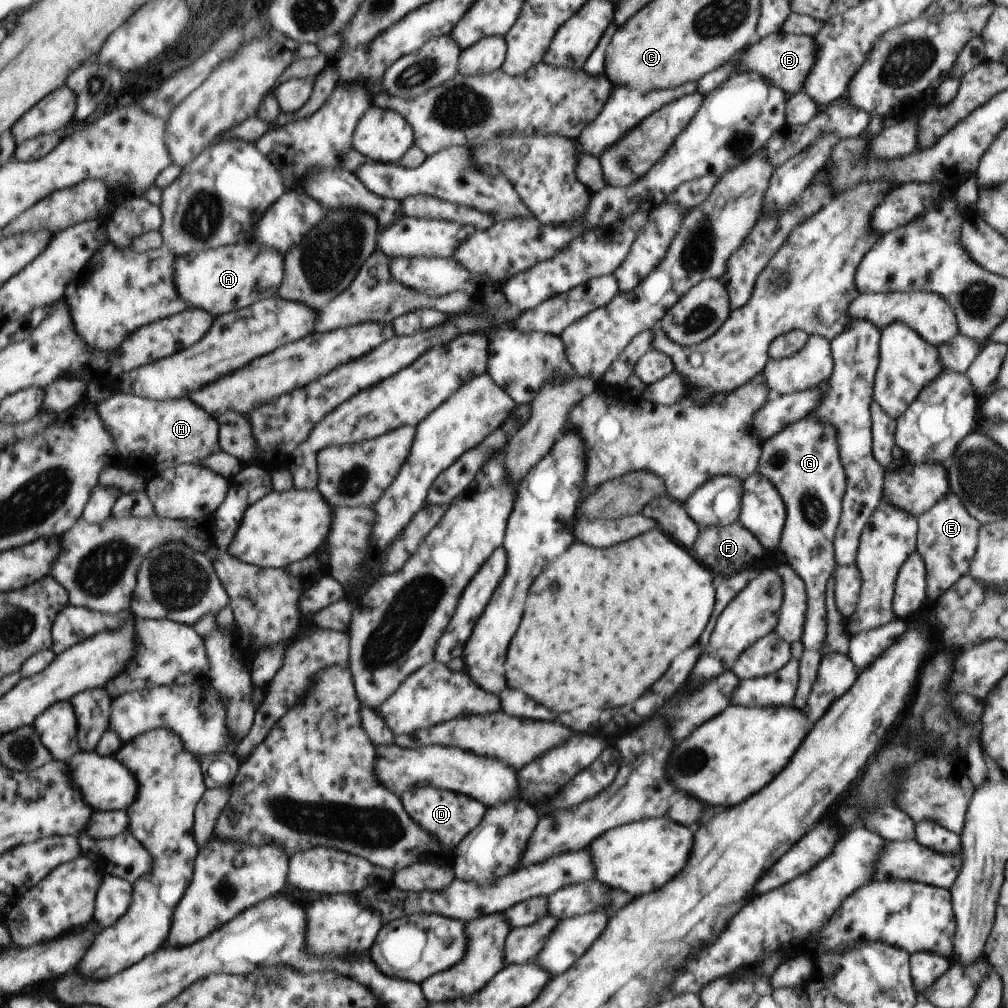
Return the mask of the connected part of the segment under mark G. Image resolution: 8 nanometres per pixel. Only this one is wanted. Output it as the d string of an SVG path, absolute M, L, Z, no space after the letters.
M807 418L795 421L781 433L764 440L761 451L756 472L763 478L771 478L778 493L783 494L782 501L787 502L787 526L783 525L778 548L784 555L785 564L797 572L806 587L807 617L801 638L803 652L798 660L798 683L792 700L792 706L803 710L816 680L825 642L825 590L837 568L832 542L841 512L845 475L838 459L835 429L827 423Z

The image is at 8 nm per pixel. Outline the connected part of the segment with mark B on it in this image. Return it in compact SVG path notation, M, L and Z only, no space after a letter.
M779 30L762 39L755 37L749 46L739 52L740 64L736 73L742 71L758 72L769 82L787 91L787 94L798 93L803 90L804 81L816 62L814 36L808 34L785 34Z

